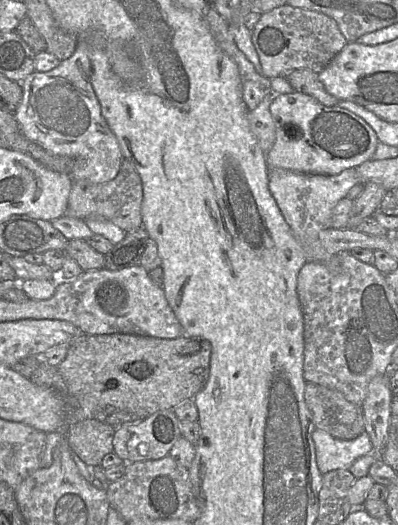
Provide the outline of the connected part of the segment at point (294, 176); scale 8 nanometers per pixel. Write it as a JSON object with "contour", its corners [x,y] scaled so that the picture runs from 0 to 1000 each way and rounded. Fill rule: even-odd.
{"contour":[[[673,318],[676,362],[716,421],[761,469],[774,499],[822,503],[847,486],[827,482],[804,457],[804,442],[832,434],[842,390],[905,347],[892,320],[844,333],[764,331],[706,320]]]}

